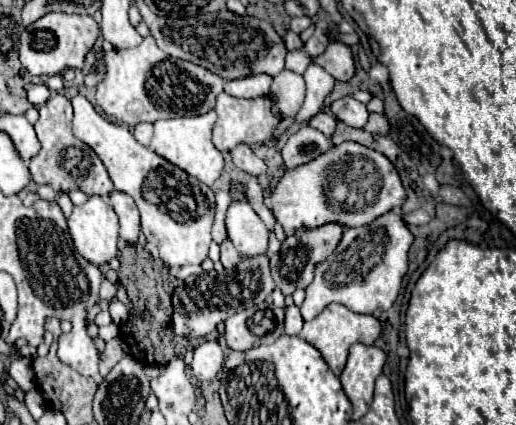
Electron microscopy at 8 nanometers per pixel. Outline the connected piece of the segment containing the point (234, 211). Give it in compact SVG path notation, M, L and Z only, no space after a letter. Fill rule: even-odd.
M232 200L226 214L226 228L228 240L236 246L242 258L266 254L270 232L248 202Z

